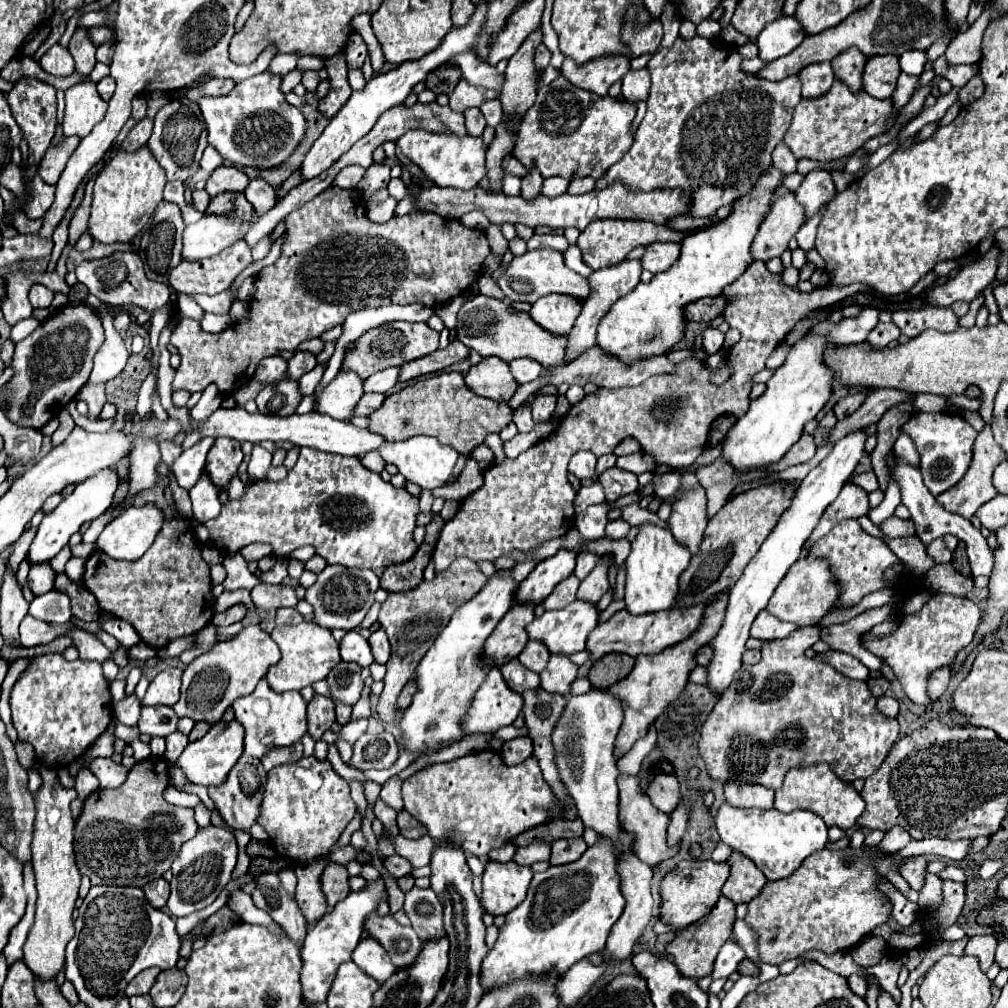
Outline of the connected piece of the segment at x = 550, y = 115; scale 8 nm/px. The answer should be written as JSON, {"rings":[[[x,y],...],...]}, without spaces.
{"rings":[[[563,76],[551,84],[541,84],[535,104],[535,136],[519,136],[513,156],[523,164],[535,162],[543,178],[563,176],[573,178],[601,178],[601,174],[619,162],[633,144],[631,122],[637,106],[623,98],[597,96],[569,84]]]}

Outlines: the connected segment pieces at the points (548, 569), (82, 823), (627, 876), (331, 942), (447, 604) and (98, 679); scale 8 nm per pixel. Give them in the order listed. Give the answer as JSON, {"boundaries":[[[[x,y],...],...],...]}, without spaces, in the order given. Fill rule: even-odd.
{"boundaries":[[[[559,550],[555,556],[541,560],[533,572],[521,582],[521,590],[517,590],[517,602],[539,604],[543,598],[551,594],[551,590],[565,578],[569,578],[577,564],[577,552]]],[[[149,756],[137,762],[127,780],[115,790],[95,790],[85,800],[85,810],[75,822],[75,856],[79,872],[91,878],[91,884],[115,884],[115,886],[145,886],[153,878],[159,878],[171,868],[177,850],[195,836],[199,830],[195,822],[193,808],[173,806],[163,798],[169,786],[169,764],[161,756]]],[[[625,854],[619,862],[619,874],[621,874],[621,892],[627,900],[627,906],[625,906],[625,912],[621,914],[621,918],[611,928],[609,938],[607,938],[607,950],[609,950],[611,960],[615,960],[615,962],[621,962],[621,960],[627,960],[633,956],[633,946],[643,936],[643,932],[653,916],[653,896],[649,890],[651,876],[653,876],[651,866],[645,866],[645,862],[635,858],[635,854]]],[[[383,878],[371,880],[365,884],[363,890],[359,892],[351,892],[345,900],[337,902],[335,908],[325,914],[325,918],[321,918],[307,934],[305,938],[305,946],[303,946],[303,970],[301,970],[301,984],[303,984],[303,1000],[307,1002],[323,1002],[327,998],[327,992],[331,988],[333,976],[337,974],[337,968],[351,960],[351,952],[355,950],[357,942],[363,936],[363,928],[365,928],[365,920],[371,912],[377,910],[379,902],[387,902],[389,894],[387,894],[387,886]]],[[[457,558],[447,570],[435,574],[435,578],[421,580],[415,588],[407,592],[391,592],[389,598],[381,604],[379,610],[379,624],[387,632],[389,642],[391,642],[391,658],[387,662],[387,674],[385,674],[385,690],[381,692],[377,712],[383,722],[393,722],[395,720],[395,710],[397,710],[397,694],[405,686],[405,682],[411,680],[415,674],[417,662],[421,656],[425,656],[425,650],[435,642],[437,634],[445,628],[445,622],[449,622],[453,610],[473,598],[477,590],[485,584],[485,574],[477,568],[477,564],[469,558]]],[[[61,654],[35,656],[11,692],[13,726],[19,740],[35,748],[37,760],[57,768],[79,760],[111,722],[111,694],[99,662],[67,662]]]]}

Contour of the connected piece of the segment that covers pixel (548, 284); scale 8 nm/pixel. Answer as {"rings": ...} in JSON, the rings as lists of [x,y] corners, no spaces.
{"rings":[[[537,248],[533,252],[525,252],[521,256],[515,256],[511,260],[511,264],[497,278],[497,286],[501,288],[505,298],[509,298],[511,302],[529,302],[529,304],[537,302],[541,296],[551,294],[551,292],[571,294],[571,296],[577,296],[577,298],[583,298],[583,300],[591,292],[587,278],[583,278],[577,272],[569,270],[563,264],[561,252],[549,250],[549,248]]]}

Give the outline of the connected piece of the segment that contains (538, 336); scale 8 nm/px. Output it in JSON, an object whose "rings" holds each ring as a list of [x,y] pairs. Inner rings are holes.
{"rings":[[[477,294],[461,306],[457,316],[457,338],[485,358],[497,356],[505,362],[517,358],[531,358],[537,360],[543,368],[561,366],[565,362],[567,336],[549,334],[549,330],[543,330],[537,322],[533,322],[527,312],[517,312],[503,300],[483,294]]]}

